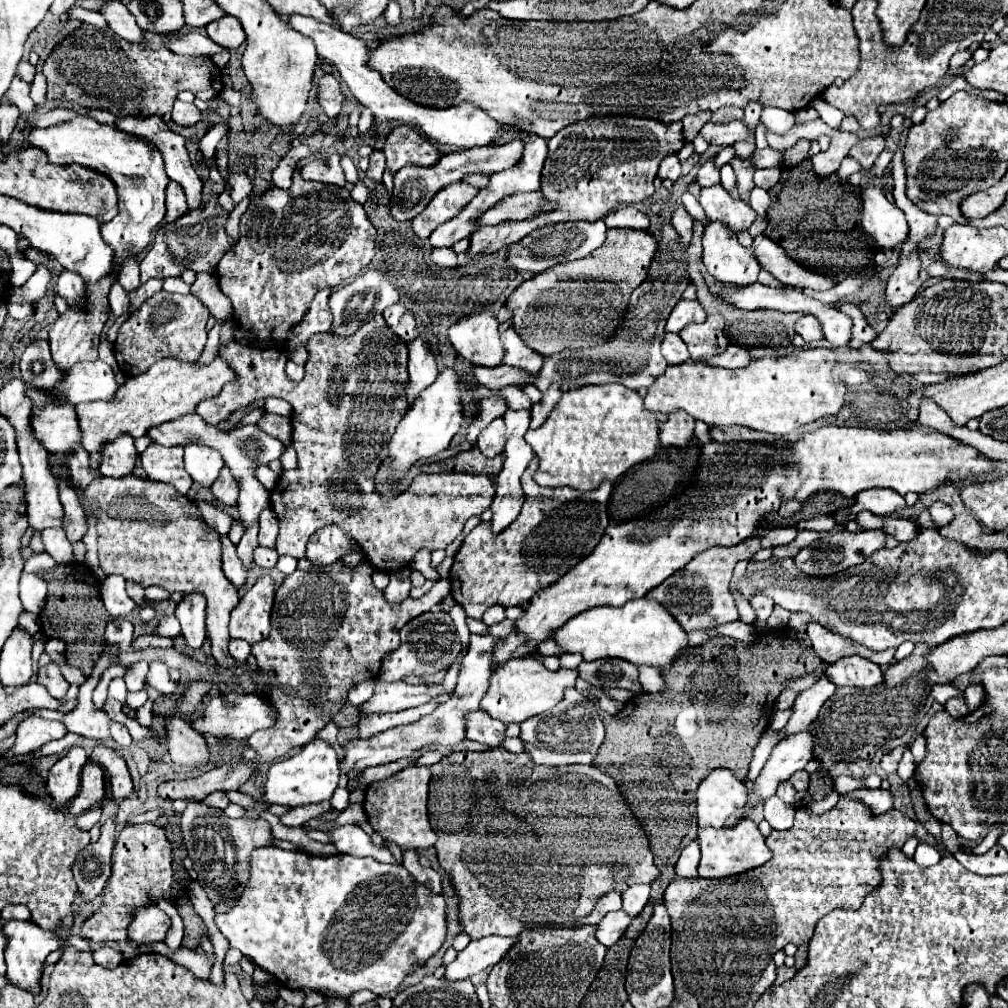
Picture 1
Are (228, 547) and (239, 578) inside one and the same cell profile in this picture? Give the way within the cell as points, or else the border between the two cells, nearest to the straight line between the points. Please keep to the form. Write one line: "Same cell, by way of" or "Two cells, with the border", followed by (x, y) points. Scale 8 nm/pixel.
Same cell, by way of (234, 563)

